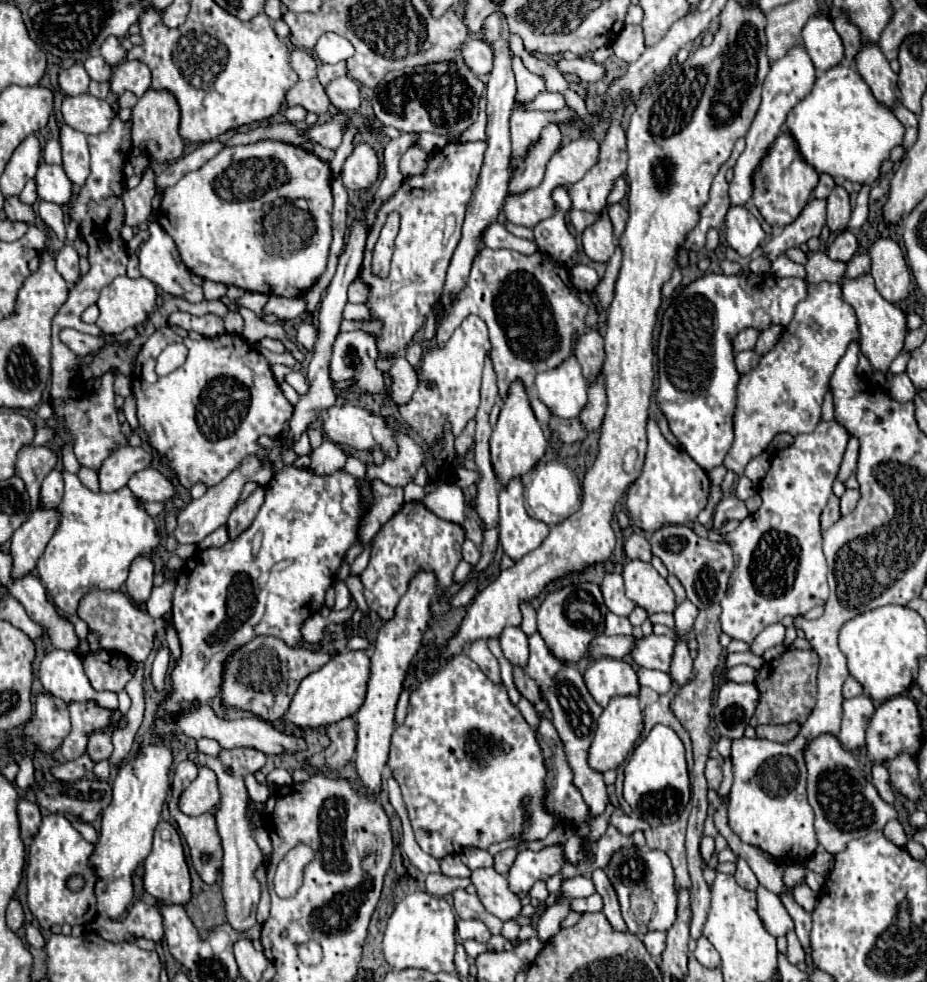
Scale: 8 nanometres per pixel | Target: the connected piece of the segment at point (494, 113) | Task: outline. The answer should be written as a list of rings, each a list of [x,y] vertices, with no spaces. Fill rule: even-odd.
[[[500,13],[490,15],[484,21],[484,29],[486,29],[486,37],[492,43],[492,51],[494,51],[494,71],[490,73],[490,81],[486,85],[486,117],[488,117],[488,127],[486,127],[486,153],[484,153],[484,163],[482,163],[482,171],[478,177],[478,185],[472,193],[472,199],[468,203],[466,209],[466,219],[464,219],[464,227],[462,227],[462,239],[458,243],[458,249],[454,251],[454,257],[450,261],[448,267],[448,275],[446,275],[446,285],[444,285],[444,293],[440,297],[438,303],[438,311],[442,311],[442,305],[446,305],[446,297],[450,297],[450,293],[454,293],[454,289],[462,289],[462,285],[466,285],[466,273],[470,273],[470,261],[474,259],[474,253],[478,253],[478,243],[480,243],[480,235],[482,229],[486,229],[486,225],[490,225],[490,221],[496,221],[500,209],[502,209],[502,201],[508,193],[508,181],[510,181],[510,115],[514,111],[514,95],[516,95],[516,81],[514,81],[514,73],[512,73],[512,59],[510,59],[510,49],[508,49],[508,25],[506,21],[502,21]]]

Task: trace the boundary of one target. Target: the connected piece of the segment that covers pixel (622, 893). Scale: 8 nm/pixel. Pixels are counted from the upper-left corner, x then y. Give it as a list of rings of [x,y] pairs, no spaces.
[[[632,845],[618,851],[610,865],[606,867],[622,907],[622,917],[626,927],[634,935],[644,935],[648,931],[668,931],[676,921],[676,889],[674,889],[674,871],[670,859],[662,851],[640,851]]]

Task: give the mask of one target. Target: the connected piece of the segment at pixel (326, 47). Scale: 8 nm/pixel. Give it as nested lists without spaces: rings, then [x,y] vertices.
[[[326,33],[318,39],[316,47],[314,47],[316,55],[320,57],[322,63],[340,63],[346,61],[354,55],[354,47],[350,45],[350,41],[346,41],[346,37],[340,37],[336,33]]]

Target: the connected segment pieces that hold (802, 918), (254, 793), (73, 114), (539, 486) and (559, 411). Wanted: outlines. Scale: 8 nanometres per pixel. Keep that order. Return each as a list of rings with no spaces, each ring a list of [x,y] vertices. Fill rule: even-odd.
[[[788,891],[780,893],[778,897],[780,897],[782,905],[786,907],[788,915],[794,919],[794,931],[796,931],[796,935],[798,935],[798,939],[800,939],[804,951],[806,951],[806,953],[812,953],[810,941],[808,941],[808,939],[810,939],[810,929],[812,929],[812,913],[804,911],[804,909],[794,901],[792,893],[788,893]]]
[[[246,775],[246,777],[244,777],[244,783],[246,783],[246,789],[248,789],[250,799],[254,799],[254,801],[258,801],[258,803],[264,803],[264,801],[268,799],[268,795],[270,795],[268,787],[266,787],[266,785],[260,785],[260,783],[254,779],[254,775]]]
[[[90,93],[64,97],[62,115],[64,115],[66,125],[86,135],[106,131],[114,117],[110,103],[106,99],[92,97]]]
[[[548,461],[548,463],[536,465],[524,483],[524,505],[528,515],[538,521],[544,521],[550,527],[562,523],[572,513],[576,513],[580,509],[580,503],[582,503],[582,489],[580,489],[578,477],[562,461]]]
[[[568,355],[558,367],[536,375],[538,399],[552,415],[572,419],[578,417],[586,405],[586,379],[582,375],[576,355]]]

